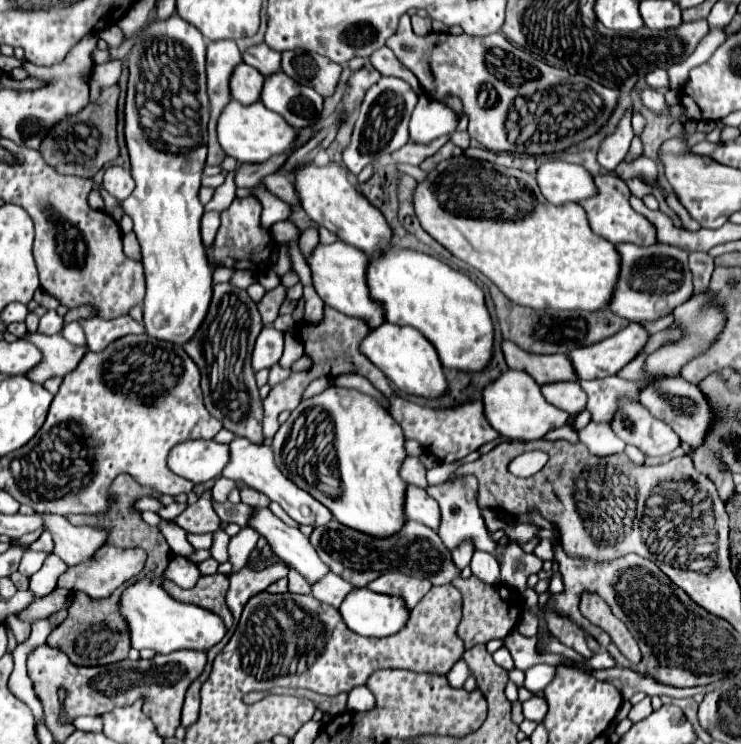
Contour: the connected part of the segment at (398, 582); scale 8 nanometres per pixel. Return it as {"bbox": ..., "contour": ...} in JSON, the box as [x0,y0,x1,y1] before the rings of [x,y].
{"bbox":[368,573,432,611],"contour":[[[384,573],[368,585],[368,589],[372,589],[374,593],[384,593],[404,599],[408,611],[416,607],[416,603],[430,591],[430,587],[432,585],[428,583],[428,579],[416,579],[404,573]]]}

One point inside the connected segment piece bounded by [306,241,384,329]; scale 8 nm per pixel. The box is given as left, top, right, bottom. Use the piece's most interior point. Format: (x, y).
(337, 269)

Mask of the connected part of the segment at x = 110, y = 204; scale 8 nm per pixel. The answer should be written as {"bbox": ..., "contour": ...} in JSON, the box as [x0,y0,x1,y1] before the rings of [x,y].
{"bbox":[98,185,125,223],"contour":[[[101,185],[98,188],[99,193],[102,195],[102,198],[104,200],[104,210],[109,213],[118,223],[120,223],[120,219],[122,219],[122,215],[125,214],[123,211],[120,202],[112,197],[108,192],[104,189],[104,187]]]}

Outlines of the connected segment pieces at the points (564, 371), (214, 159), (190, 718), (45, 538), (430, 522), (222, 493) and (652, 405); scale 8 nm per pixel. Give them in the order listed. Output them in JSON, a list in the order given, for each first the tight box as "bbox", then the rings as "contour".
[{"bbox":[502,341,576,385],"contour":[[[502,341],[504,359],[510,369],[526,371],[538,385],[550,383],[550,381],[568,381],[576,379],[568,355],[536,355],[520,349],[512,341]]]},{"bbox":[206,39,242,165],"contour":[[[232,39],[224,41],[210,41],[208,43],[208,59],[206,59],[206,73],[208,73],[208,95],[210,95],[210,141],[208,141],[208,165],[220,165],[224,159],[224,151],[216,143],[216,119],[220,111],[230,101],[228,91],[228,75],[232,75],[232,67],[242,63],[242,53],[238,51]]]},{"bbox":[182,669,208,727],"contour":[[[206,669],[198,679],[196,683],[192,683],[186,691],[186,701],[184,701],[184,707],[182,707],[182,725],[188,727],[192,723],[196,723],[196,715],[198,715],[198,709],[200,709],[200,687],[204,683],[204,679],[208,677],[208,671]]]},{"bbox":[30,531,54,553],"contour":[[[44,531],[44,533],[42,533],[42,537],[30,545],[30,549],[34,549],[34,551],[48,551],[48,553],[52,553],[52,549],[54,549],[54,541],[52,541],[50,533],[48,533],[48,531]]]},{"bbox":[406,485,440,531],"contour":[[[410,485],[406,495],[406,517],[418,523],[424,523],[426,527],[438,531],[440,527],[440,507],[438,503],[420,487]]]},{"bbox":[212,477,238,503],"contour":[[[218,477],[216,483],[214,483],[214,487],[212,487],[212,497],[216,501],[224,503],[226,497],[228,497],[228,493],[232,491],[232,487],[238,487],[238,483],[232,481],[232,479],[226,479],[226,477]]]},{"bbox":[640,375,712,447],"contour":[[[668,375],[668,377],[658,377],[656,381],[652,381],[650,385],[640,389],[640,403],[660,421],[668,423],[676,435],[692,445],[698,447],[704,439],[704,433],[710,427],[712,421],[712,411],[708,407],[708,401],[704,399],[704,395],[700,395],[700,389],[688,381],[684,381],[680,375]]]}]

